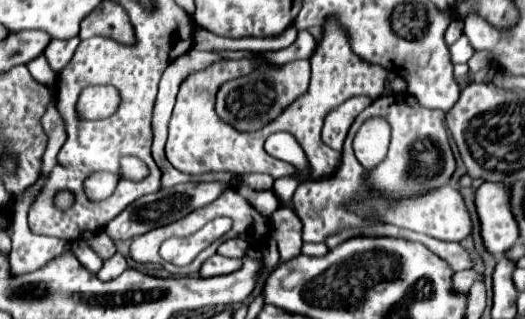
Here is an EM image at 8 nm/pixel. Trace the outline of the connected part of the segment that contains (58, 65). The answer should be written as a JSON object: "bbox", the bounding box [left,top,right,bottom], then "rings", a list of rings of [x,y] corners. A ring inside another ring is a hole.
{"bbox":[43,37,79,73],"rings":[[[73,37],[73,39],[67,39],[67,41],[63,41],[63,39],[61,39],[61,41],[59,41],[59,39],[53,39],[53,41],[47,45],[47,49],[43,51],[43,55],[47,57],[51,69],[59,73],[59,71],[71,61],[77,45],[79,45],[79,37]]]}

